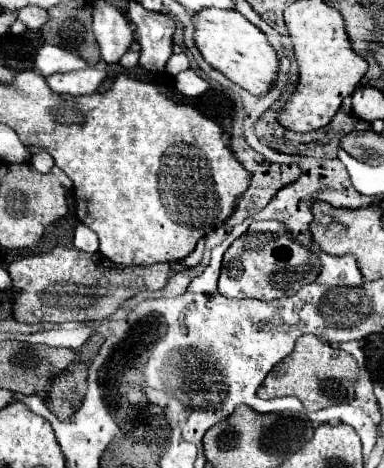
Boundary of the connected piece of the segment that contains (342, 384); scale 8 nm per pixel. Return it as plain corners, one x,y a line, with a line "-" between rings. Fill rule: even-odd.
301,335
295,341
293,353
289,353
269,371
269,375
257,389
257,395
261,399
295,395
297,399
301,399
307,411
317,411
329,405
353,401
353,383
357,375
359,375
359,367
349,353
341,349
331,349
329,343
323,343
315,335

